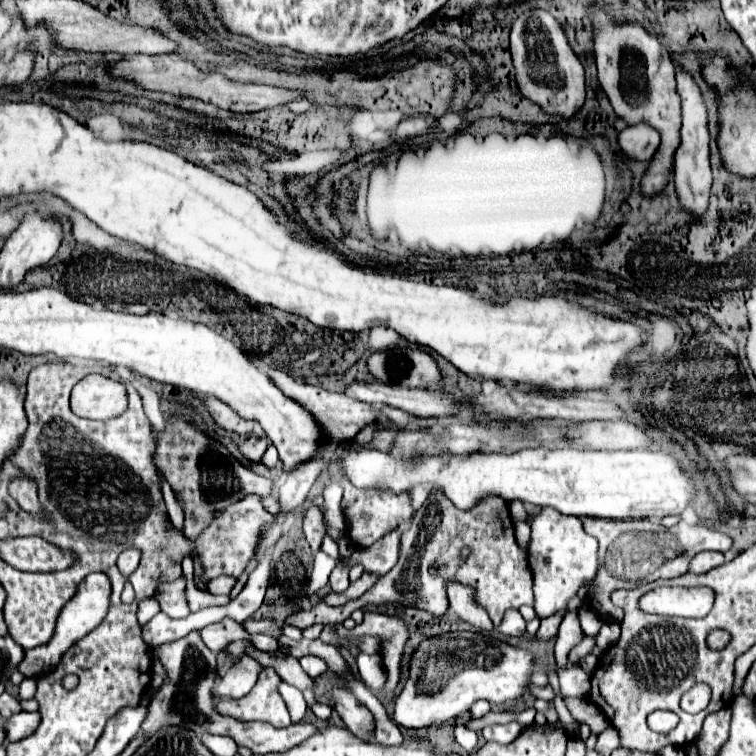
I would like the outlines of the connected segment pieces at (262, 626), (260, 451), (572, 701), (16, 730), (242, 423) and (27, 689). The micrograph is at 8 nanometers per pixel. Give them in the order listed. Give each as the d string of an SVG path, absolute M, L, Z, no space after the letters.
M250 619L250 621L246 621L246 629L252 631L252 633L272 633L272 635L276 635L274 633L274 623L270 623L270 621L254 621L254 619Z
M246 439L244 443L242 443L242 447L240 447L240 451L248 457L248 459L252 459L252 461L260 461L260 457L264 455L264 451L266 451L266 439L264 441L256 441L256 439Z
M564 697L564 703L574 719L580 723L588 723L592 733L600 733L608 727L608 719L602 713L600 707L596 707L590 699L578 699L578 697Z
M20 711L16 715L12 715L10 719L6 719L4 723L4 731L6 731L6 741L20 741L22 737L28 737L36 727L38 727L38 711L36 713L28 713L28 711Z
M208 397L208 399L206 399L206 405L208 405L210 413L214 415L216 423L222 425L224 429L228 429L228 431L238 431L238 433L248 433L248 431L252 431L254 423L242 419L242 417L240 417L230 405L226 405L224 401L220 401L220 399L216 399L216 397Z
M26 677L22 683L20 683L20 699L32 699L36 693L36 679L34 677Z

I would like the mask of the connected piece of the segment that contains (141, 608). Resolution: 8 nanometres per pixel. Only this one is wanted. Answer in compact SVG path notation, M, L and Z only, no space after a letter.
M154 597L142 599L140 605L138 605L138 623L146 625L158 611L160 611L160 605L158 605L158 601Z

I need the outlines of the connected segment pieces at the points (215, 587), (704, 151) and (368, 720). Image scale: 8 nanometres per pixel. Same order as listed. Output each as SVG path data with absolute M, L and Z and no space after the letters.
M220 575L220 577L216 577L216 579L212 579L212 581L208 583L208 591L210 591L212 595L228 595L230 589L234 587L234 581L236 581L236 579L232 579L232 577Z
M676 65L676 91L682 101L682 143L674 155L674 173L676 173L676 193L684 209L694 215L704 213L710 197L712 171L710 171L710 133L708 133L708 111L704 105L704 97L694 77L684 71L682 65Z
M332 689L332 697L334 697L334 709L338 711L344 725L356 737L368 741L372 737L374 725L372 725L372 713L366 709L366 705L362 705L348 689Z

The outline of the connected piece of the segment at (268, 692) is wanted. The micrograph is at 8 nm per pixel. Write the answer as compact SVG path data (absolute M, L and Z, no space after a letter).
M262 669L254 689L242 699L218 703L218 711L240 721L264 721L274 727L288 727L288 709L278 693L280 677L274 669Z

